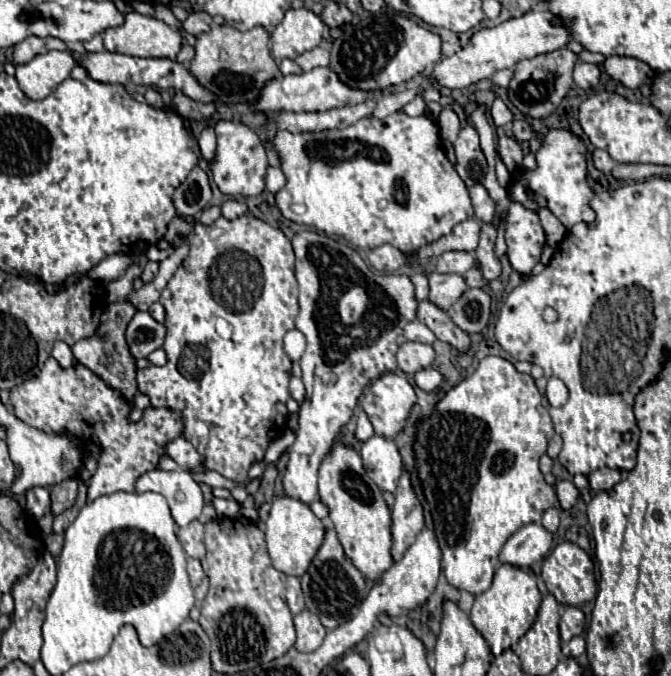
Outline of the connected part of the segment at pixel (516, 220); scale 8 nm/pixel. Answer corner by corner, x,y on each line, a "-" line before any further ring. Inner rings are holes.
510,203
506,219
506,245
508,259
514,271
526,275
540,261
546,235
542,223
534,211
528,211
520,203

